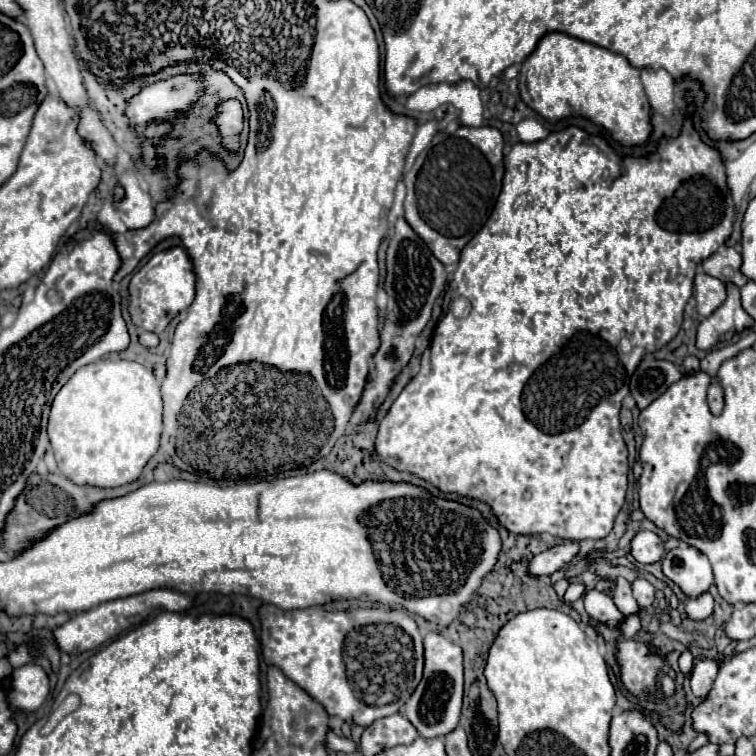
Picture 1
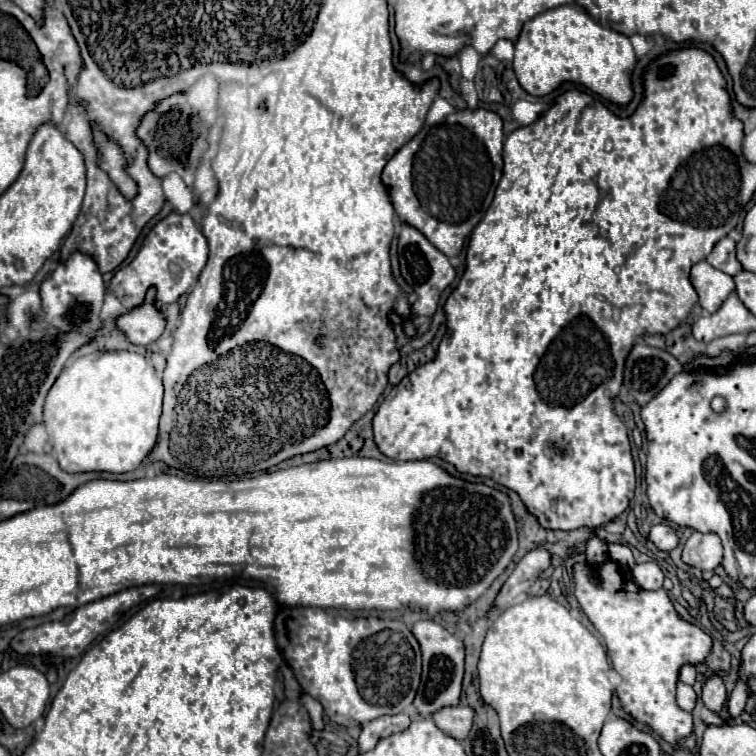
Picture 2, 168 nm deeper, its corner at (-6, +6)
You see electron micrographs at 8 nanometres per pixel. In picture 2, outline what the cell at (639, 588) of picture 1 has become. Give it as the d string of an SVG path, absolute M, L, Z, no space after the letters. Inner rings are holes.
M649 561L649 563L639 563L631 569L633 581L637 587L645 589L645 591L657 591L663 587L663 571L659 569L657 563Z

